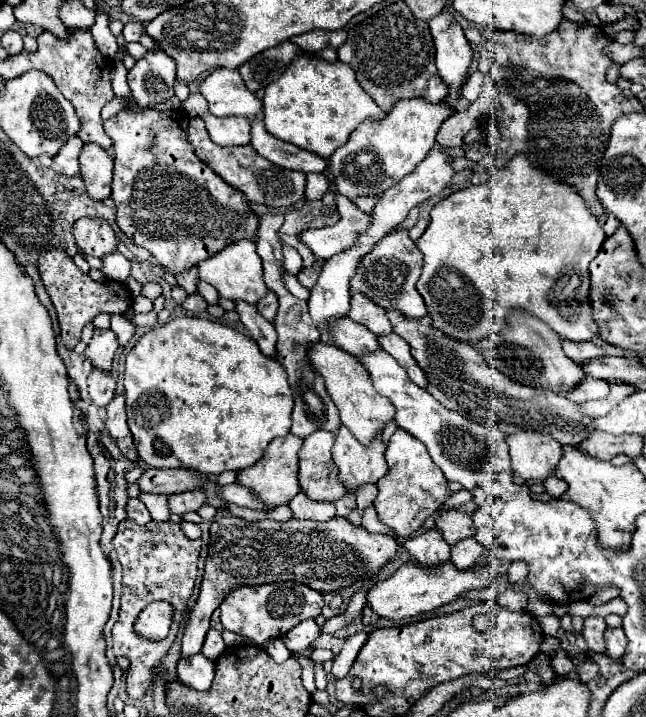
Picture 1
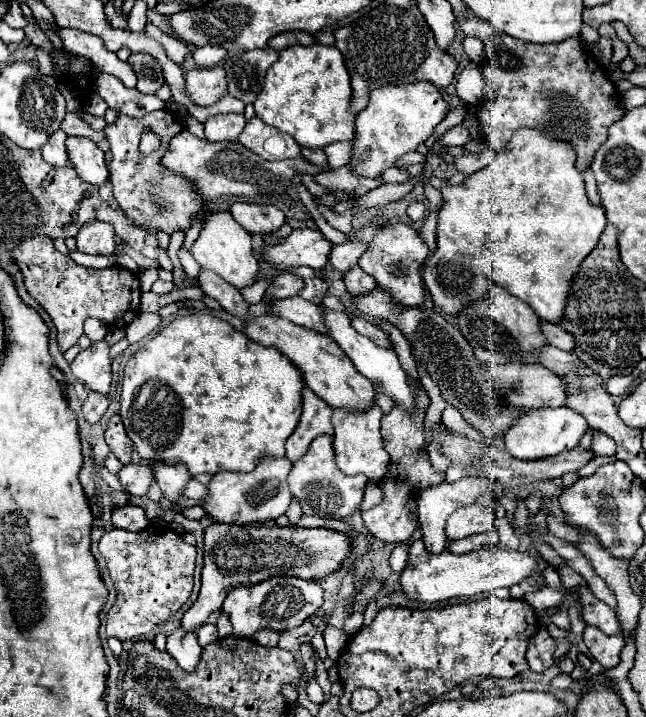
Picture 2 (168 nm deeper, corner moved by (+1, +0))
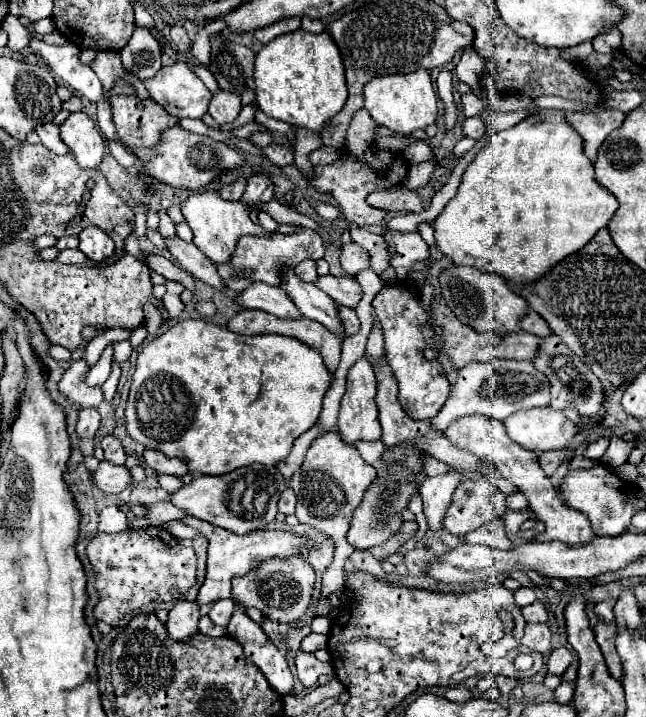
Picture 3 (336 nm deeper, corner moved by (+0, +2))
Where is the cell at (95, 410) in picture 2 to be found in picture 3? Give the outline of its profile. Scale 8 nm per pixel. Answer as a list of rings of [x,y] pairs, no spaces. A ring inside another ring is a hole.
[[[96,408],[80,410],[78,424],[76,424],[76,434],[80,438],[94,438],[98,428],[100,428],[100,414],[96,412]]]

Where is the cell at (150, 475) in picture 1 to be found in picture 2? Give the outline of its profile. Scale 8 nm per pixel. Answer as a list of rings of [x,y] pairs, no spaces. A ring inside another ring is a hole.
[[[127,464],[119,472],[119,480],[127,494],[131,496],[145,496],[155,482],[153,468],[149,464]]]

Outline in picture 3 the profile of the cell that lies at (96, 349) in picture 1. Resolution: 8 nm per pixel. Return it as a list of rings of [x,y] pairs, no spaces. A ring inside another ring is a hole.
[[[76,360],[76,362],[70,364],[70,368],[64,372],[62,380],[58,382],[60,394],[70,398],[80,408],[96,408],[102,402],[100,386],[96,386],[96,388],[86,386],[88,370],[90,368],[84,360]]]

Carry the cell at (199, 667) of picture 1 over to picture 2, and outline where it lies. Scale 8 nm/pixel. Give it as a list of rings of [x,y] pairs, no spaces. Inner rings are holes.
[[[177,628],[169,638],[167,638],[167,652],[175,658],[175,662],[185,670],[185,672],[195,672],[199,662],[201,662],[201,652],[203,648],[197,642],[197,636],[191,632],[183,632]]]

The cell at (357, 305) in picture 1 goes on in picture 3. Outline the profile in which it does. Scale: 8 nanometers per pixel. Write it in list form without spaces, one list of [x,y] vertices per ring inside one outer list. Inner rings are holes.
[[[350,242],[350,244],[344,244],[340,250],[340,264],[346,272],[356,276],[358,270],[364,270],[370,266],[370,254],[356,242]]]

